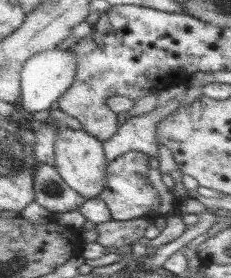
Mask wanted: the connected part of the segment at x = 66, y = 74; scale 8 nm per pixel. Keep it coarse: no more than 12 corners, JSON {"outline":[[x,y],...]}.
{"outline":[[55,47],[21,66],[18,105],[49,109],[71,85],[74,59]]}

